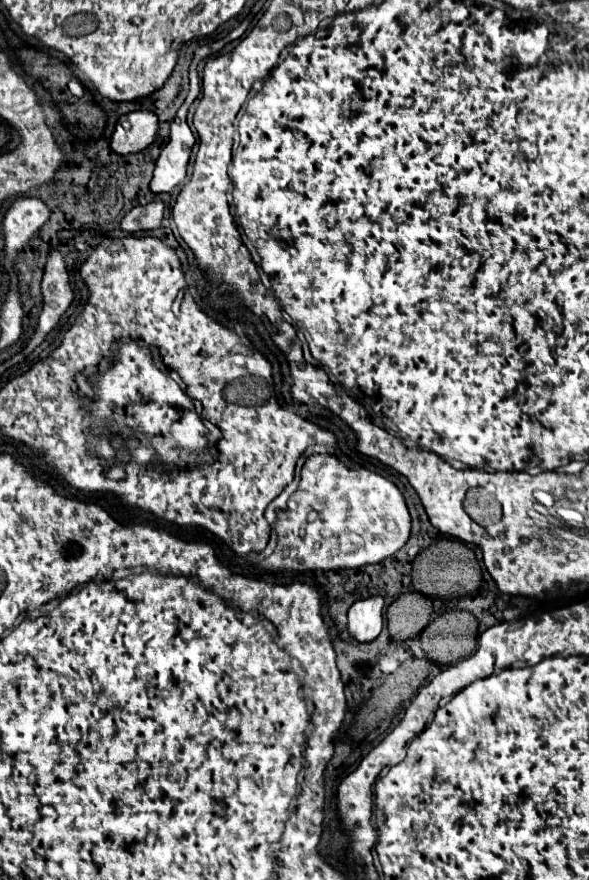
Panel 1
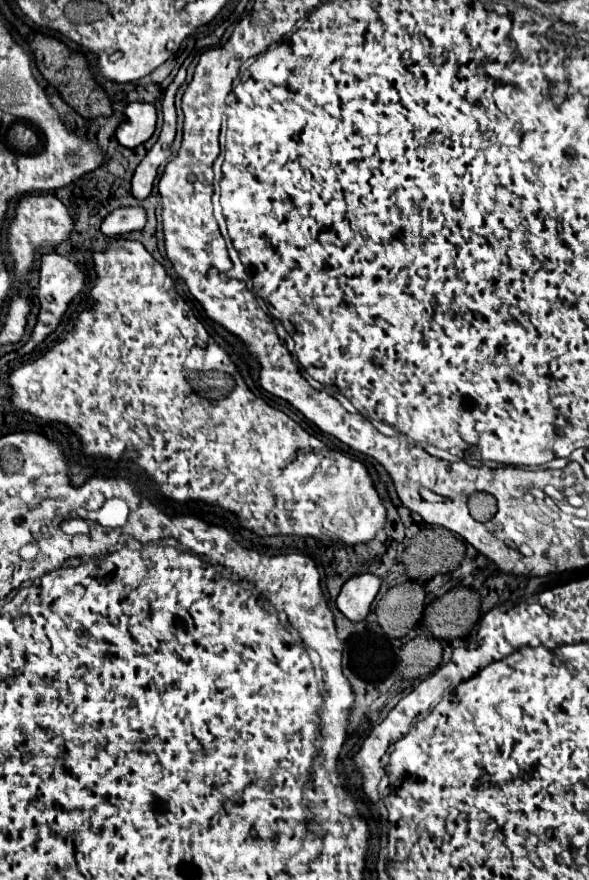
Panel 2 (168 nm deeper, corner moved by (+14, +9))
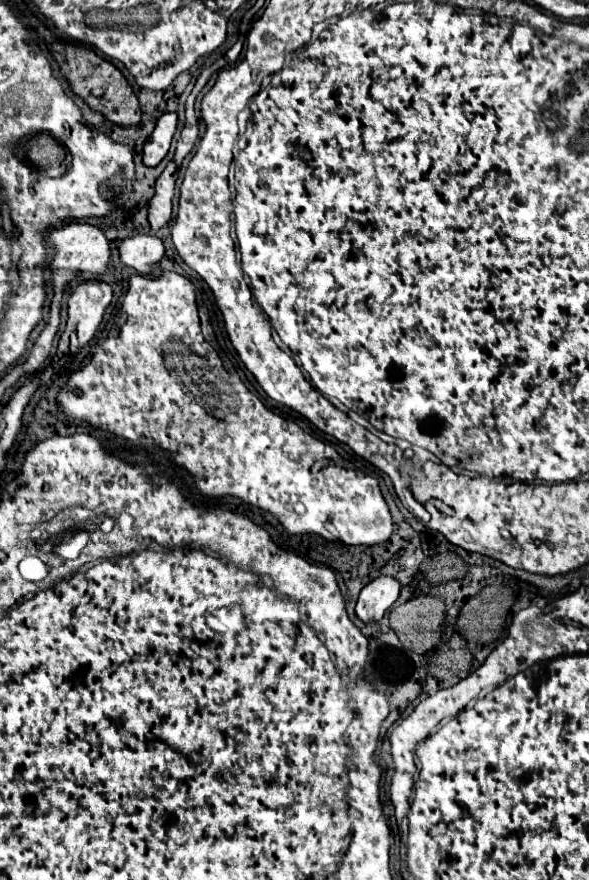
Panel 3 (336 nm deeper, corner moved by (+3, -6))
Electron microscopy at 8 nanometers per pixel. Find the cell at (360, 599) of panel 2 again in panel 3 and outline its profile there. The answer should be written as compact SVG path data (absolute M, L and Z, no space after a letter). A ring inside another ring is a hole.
M377 576L371 580L359 594L355 612L357 616L367 622L379 622L383 614L395 604L399 598L399 582L393 576Z

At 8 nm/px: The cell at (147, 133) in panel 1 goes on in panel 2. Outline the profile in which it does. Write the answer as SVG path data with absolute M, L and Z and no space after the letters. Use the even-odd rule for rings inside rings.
M128 103L124 109L124 121L114 131L120 145L134 149L148 141L156 127L156 107L152 103Z

